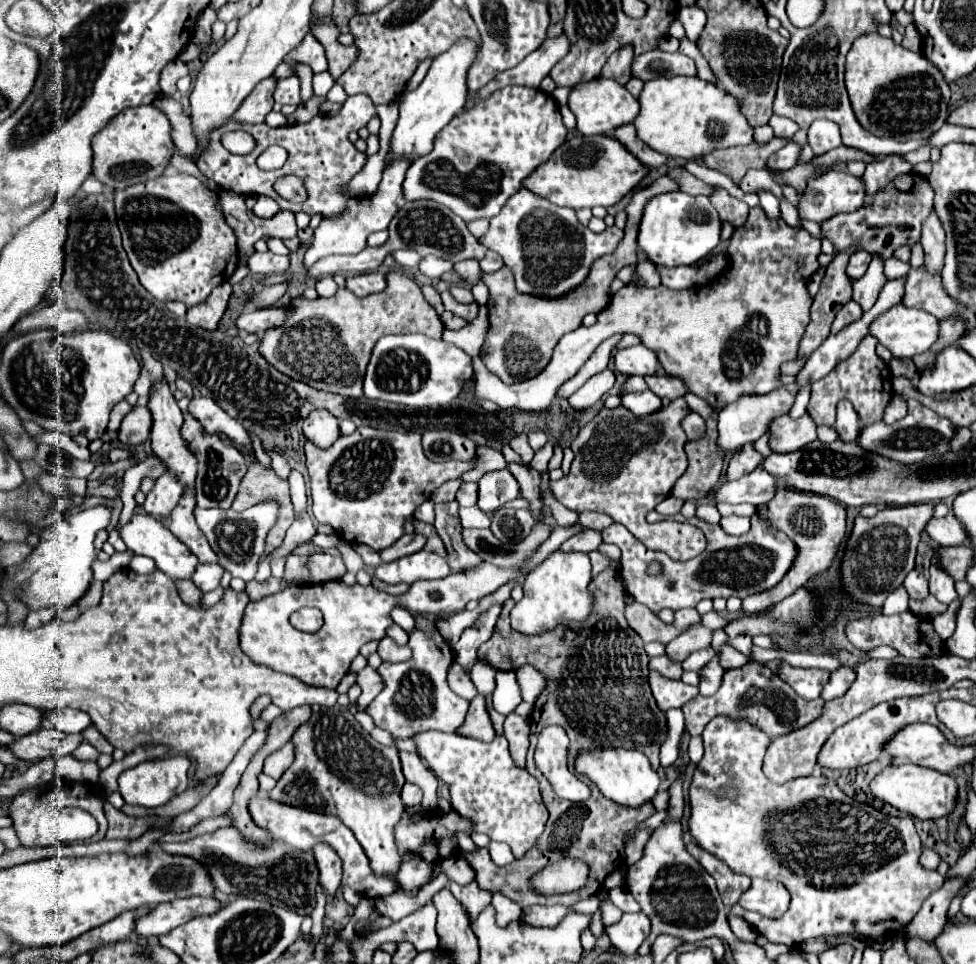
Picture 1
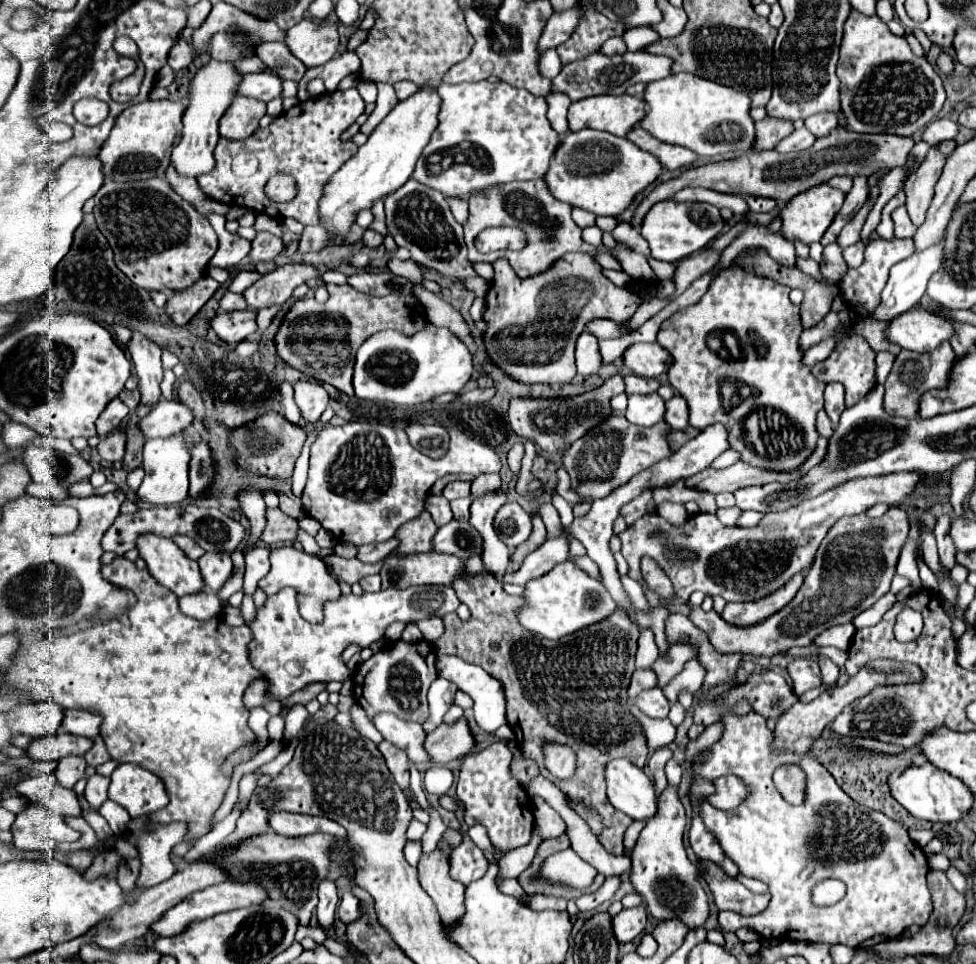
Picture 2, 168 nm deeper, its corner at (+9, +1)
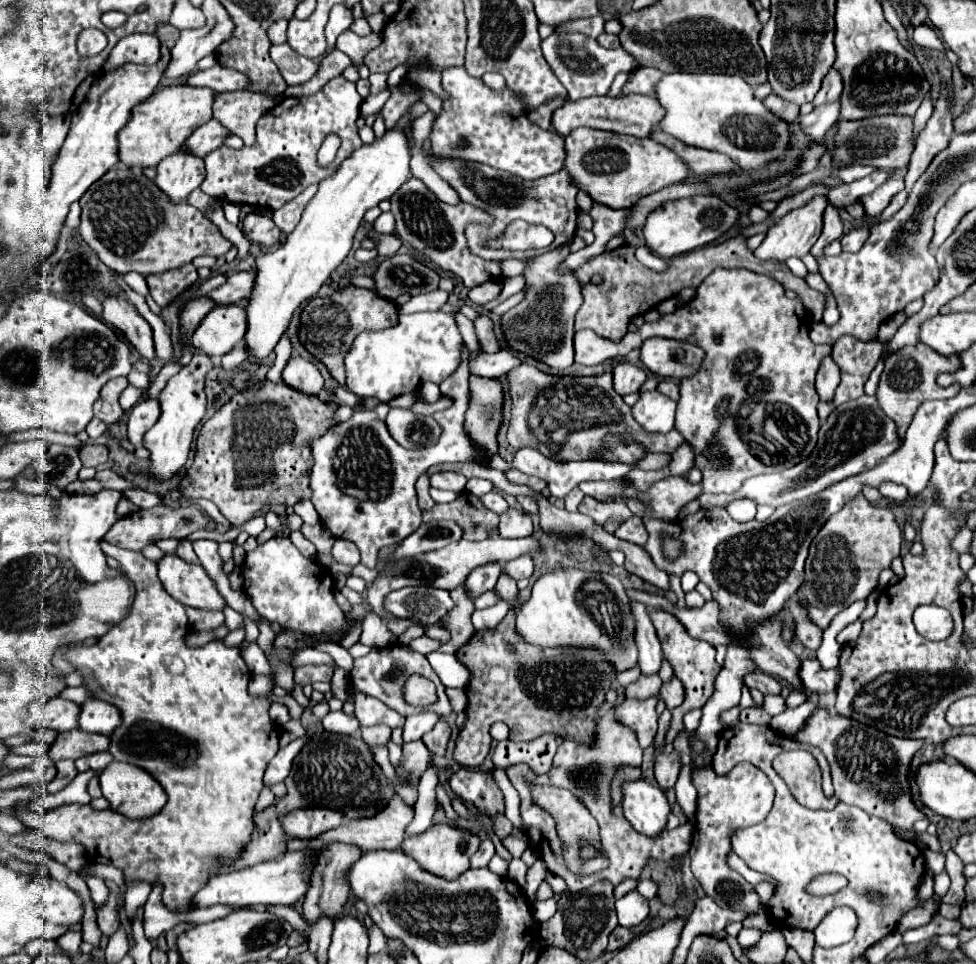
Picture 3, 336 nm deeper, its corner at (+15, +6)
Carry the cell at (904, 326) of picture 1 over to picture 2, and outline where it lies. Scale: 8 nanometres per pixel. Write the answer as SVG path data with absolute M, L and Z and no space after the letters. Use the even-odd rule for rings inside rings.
M905 311L891 321L887 327L887 337L903 349L925 353L937 349L943 341L955 335L953 325L927 311Z

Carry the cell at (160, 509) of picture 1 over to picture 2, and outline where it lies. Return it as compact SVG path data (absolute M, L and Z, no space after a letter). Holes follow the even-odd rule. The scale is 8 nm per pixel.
M183 381L177 387L177 399L179 403L187 405L195 413L195 421L191 427L183 429L179 435L167 437L167 439L147 439L143 447L143 469L145 469L145 479L137 491L141 501L147 501L151 505L177 505L183 503L189 495L189 457L191 457L191 445L197 445L199 441L205 439L205 409L203 409L203 399L197 393L197 389L191 385L191 381Z

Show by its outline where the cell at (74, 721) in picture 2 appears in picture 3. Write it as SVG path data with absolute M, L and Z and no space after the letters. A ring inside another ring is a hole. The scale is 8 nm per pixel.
M87 700L81 704L79 712L79 728L115 728L121 724L121 716L117 716L117 708L101 700Z

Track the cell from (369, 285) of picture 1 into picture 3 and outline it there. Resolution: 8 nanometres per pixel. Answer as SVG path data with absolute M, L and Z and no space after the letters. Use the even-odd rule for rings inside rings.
M409 254L385 258L373 274L377 294L395 300L401 294L423 294L437 290L439 274Z

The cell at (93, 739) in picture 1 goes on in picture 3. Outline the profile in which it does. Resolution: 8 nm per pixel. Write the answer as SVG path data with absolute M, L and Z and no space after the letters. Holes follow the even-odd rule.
M95 752L95 754L89 754L89 756L83 756L77 760L77 770L83 772L83 770L97 770L101 772L109 762L113 760L113 756L109 756L109 752Z

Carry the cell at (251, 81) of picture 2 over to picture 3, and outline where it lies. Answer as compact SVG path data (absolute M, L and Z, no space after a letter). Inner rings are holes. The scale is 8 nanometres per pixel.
M215 64L209 70L199 70L191 74L187 84L211 88L213 92L231 92L231 90L247 90L251 86L251 80L233 68Z

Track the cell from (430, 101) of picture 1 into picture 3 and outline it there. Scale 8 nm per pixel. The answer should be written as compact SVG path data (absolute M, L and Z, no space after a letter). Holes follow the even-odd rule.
M415 102L393 128L385 130L381 138L357 148L337 166L331 176L319 182L319 190L309 200L301 222L287 236L285 244L271 252L255 252L259 272L247 304L245 334L245 346L255 358L265 360L273 352L289 324L293 310L301 302L313 298L329 274L345 260L363 214L381 200L393 196L393 192L397 192L397 188L401 188L401 184L411 176L411 144L407 134L413 122L425 112L427 106L423 102Z

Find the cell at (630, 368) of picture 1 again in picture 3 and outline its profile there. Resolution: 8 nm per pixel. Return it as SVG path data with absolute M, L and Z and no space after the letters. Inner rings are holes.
M647 338L639 350L639 360L655 376L685 378L691 376L703 360L703 350L669 338Z

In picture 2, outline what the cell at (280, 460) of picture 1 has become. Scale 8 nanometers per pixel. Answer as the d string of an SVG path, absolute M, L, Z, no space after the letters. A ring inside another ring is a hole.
M279 495L279 509L285 511L285 513L287 513L289 517L293 517L293 519L301 519L301 517L305 517L305 511L303 511L301 503L289 499L287 495Z

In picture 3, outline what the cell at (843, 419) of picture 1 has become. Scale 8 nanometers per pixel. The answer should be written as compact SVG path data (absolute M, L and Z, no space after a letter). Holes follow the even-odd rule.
M829 356L821 362L821 368L817 372L817 394L823 402L831 402L835 396L835 388L839 384L839 372L837 372L837 364L833 364L833 360L829 360Z

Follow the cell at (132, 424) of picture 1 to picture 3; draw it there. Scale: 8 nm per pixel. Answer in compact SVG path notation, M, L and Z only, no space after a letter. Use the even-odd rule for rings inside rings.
M85 444L85 446L79 450L79 454L81 454L83 466L93 466L93 468L97 468L99 464L107 462L109 450L107 450L105 444Z

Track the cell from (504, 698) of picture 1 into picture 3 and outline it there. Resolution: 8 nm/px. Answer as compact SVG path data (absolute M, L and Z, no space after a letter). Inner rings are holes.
M433 652L427 656L429 664L433 666L433 670L437 672L439 680L445 686L451 688L465 688L471 680L469 670L453 656L453 654L443 654L443 652Z

